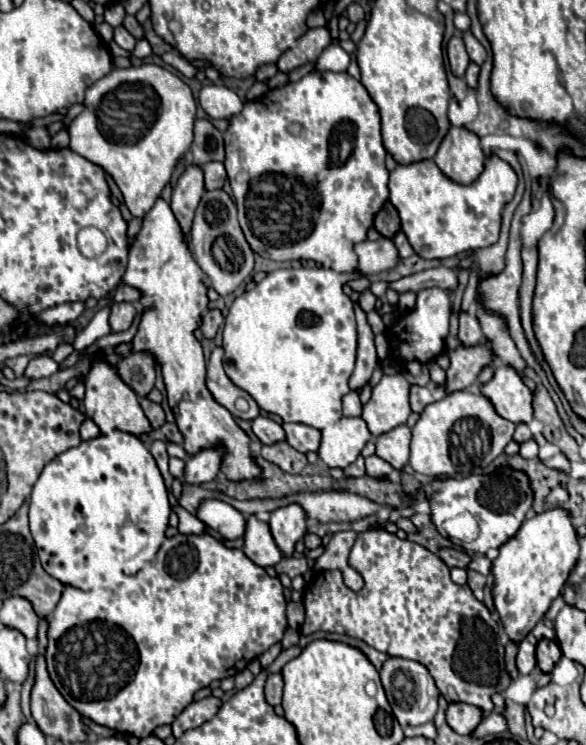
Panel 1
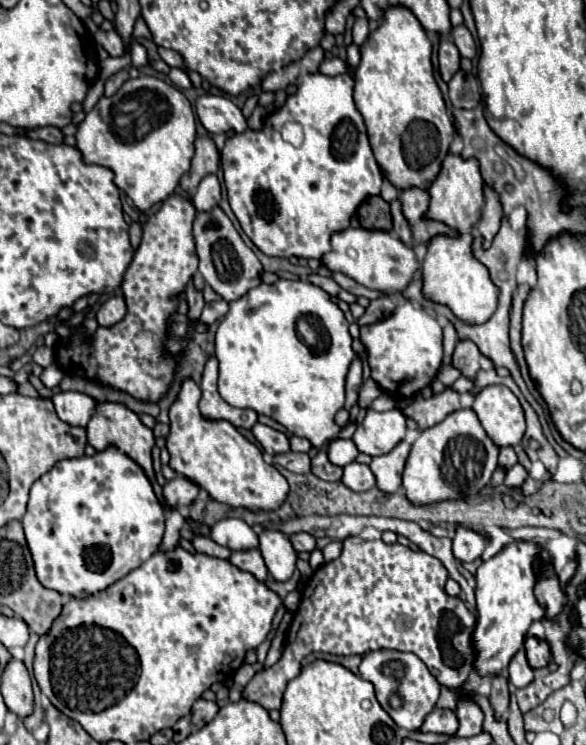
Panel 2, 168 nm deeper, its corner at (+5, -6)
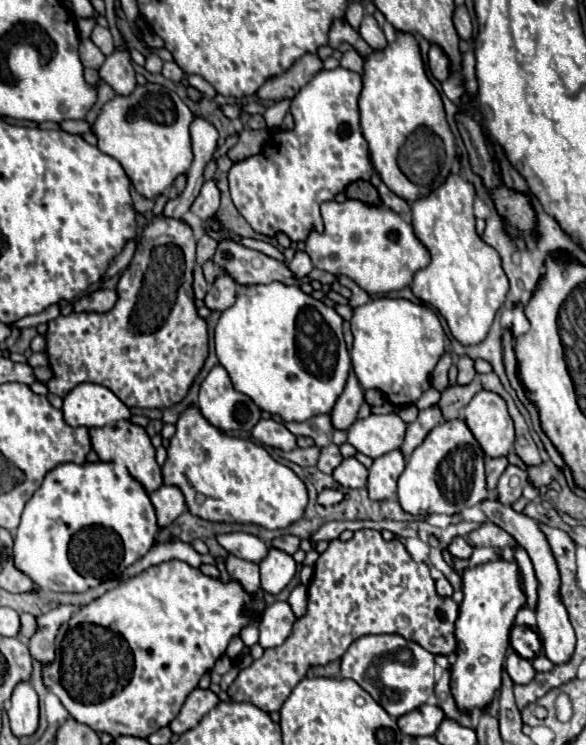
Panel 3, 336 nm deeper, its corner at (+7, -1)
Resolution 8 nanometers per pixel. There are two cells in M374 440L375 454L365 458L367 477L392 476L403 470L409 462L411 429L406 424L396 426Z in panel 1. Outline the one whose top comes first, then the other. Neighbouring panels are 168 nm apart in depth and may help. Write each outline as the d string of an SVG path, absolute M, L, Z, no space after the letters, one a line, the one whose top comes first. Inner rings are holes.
M406 424L396 426L374 440L375 454L390 463L396 472L403 470L409 462L411 429Z
M372 454L371 457L366 457L365 462L367 477L380 478L382 476L392 476L396 473L390 463L387 463L376 454Z

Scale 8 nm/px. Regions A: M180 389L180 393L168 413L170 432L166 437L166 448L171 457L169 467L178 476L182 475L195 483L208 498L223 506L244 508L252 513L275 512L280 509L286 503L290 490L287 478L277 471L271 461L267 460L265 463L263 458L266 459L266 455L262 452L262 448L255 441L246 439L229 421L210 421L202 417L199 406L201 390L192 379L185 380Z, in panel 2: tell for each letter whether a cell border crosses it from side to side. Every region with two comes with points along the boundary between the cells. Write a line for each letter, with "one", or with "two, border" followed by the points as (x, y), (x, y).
A: one

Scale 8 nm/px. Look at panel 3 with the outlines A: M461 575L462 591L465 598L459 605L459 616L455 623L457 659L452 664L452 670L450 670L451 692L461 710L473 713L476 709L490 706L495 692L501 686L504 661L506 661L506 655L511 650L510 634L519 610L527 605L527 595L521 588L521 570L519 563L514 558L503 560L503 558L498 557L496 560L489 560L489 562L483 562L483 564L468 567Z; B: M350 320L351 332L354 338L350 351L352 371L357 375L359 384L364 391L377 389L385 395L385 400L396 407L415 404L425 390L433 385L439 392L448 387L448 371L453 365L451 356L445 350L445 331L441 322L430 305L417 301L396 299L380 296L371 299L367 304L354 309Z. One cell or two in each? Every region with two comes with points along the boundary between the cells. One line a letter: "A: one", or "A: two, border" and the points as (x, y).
A: one
B: two, border (446, 354), (436, 362), (431, 372), (429, 380), (432, 384)

